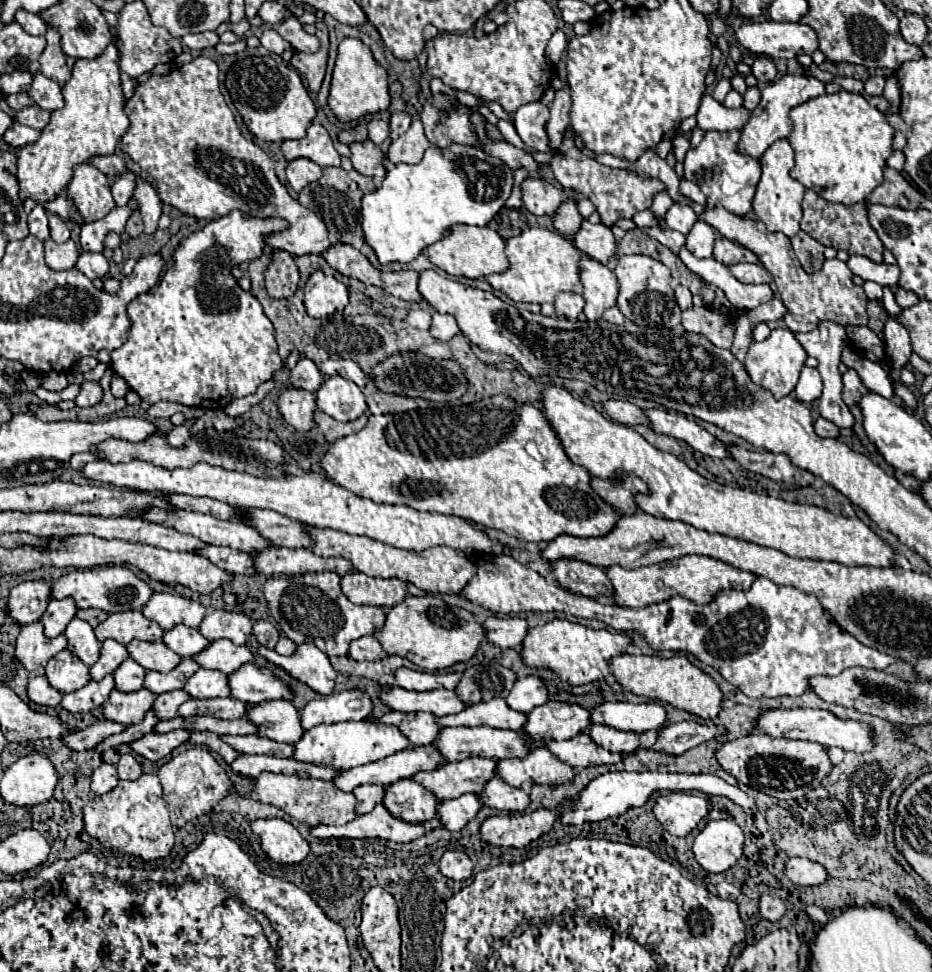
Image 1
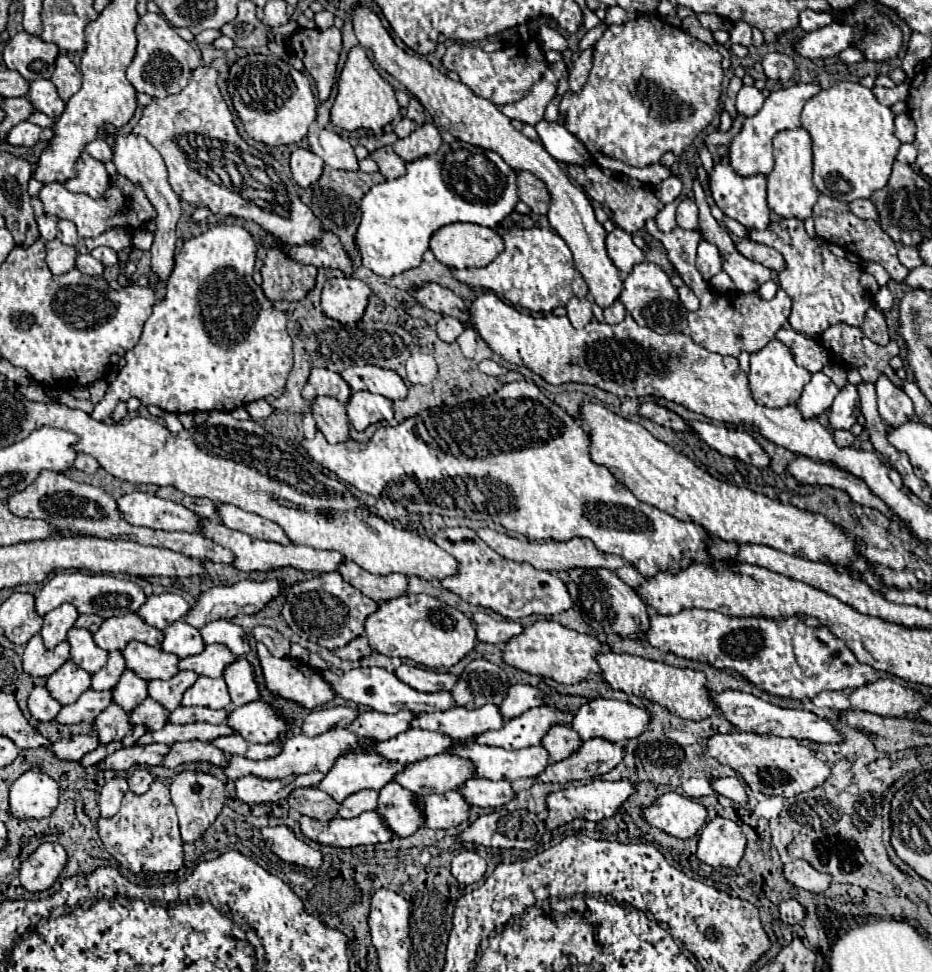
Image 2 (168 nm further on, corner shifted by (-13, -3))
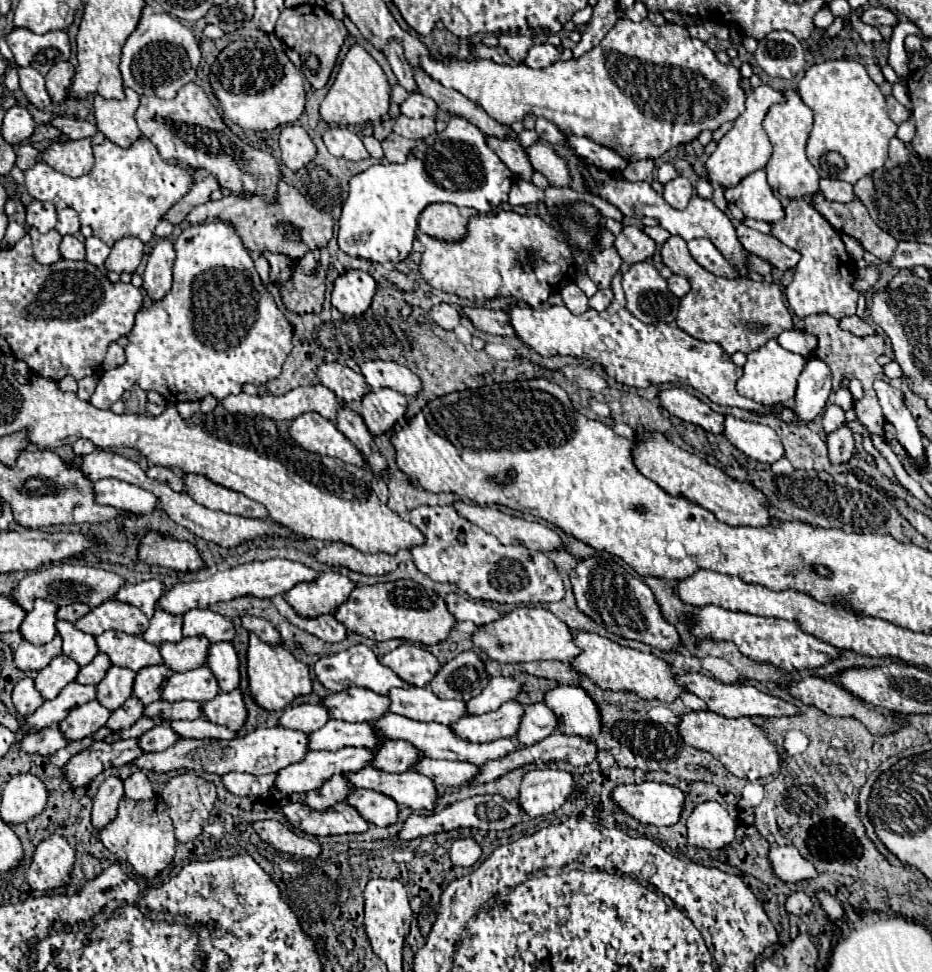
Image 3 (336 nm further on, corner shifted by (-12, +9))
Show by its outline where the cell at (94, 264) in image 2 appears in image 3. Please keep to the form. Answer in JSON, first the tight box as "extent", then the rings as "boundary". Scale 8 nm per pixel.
{"extent":[59,236,85,260],"boundary":[[[63,236],[59,254],[65,260],[85,260],[85,246],[75,236]]]}

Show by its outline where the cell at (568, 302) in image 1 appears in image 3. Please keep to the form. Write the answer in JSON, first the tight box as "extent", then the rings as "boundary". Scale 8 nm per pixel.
{"extent":[561,282,589,314],"boundary":[[[571,282],[569,286],[565,286],[561,290],[561,298],[563,298],[563,304],[573,312],[573,314],[583,314],[587,308],[589,308],[589,298],[585,296],[585,292],[575,284]]]}

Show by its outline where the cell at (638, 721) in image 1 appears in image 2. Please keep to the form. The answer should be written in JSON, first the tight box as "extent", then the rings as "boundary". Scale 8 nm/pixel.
{"extent":[572,698,652,744],"boundary":[[[594,698],[576,712],[572,728],[582,740],[602,736],[622,744],[630,738],[638,738],[650,724],[650,718],[652,714],[648,710],[630,702]]]}

